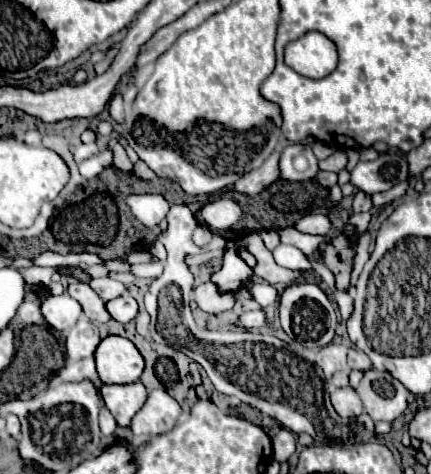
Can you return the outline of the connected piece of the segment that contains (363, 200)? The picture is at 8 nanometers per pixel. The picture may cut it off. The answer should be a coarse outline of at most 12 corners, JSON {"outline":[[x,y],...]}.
{"outline":[[358,190],[354,196],[354,212],[368,212],[370,196]]}

